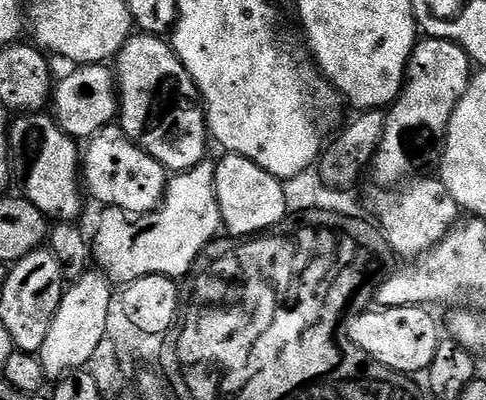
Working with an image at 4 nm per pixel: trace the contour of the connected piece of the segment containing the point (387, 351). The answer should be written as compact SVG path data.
M406 304L400 308L376 307L375 312L356 312L347 322L347 338L362 352L369 354L381 366L404 374L426 373L433 362L441 339L439 324L423 306Z

